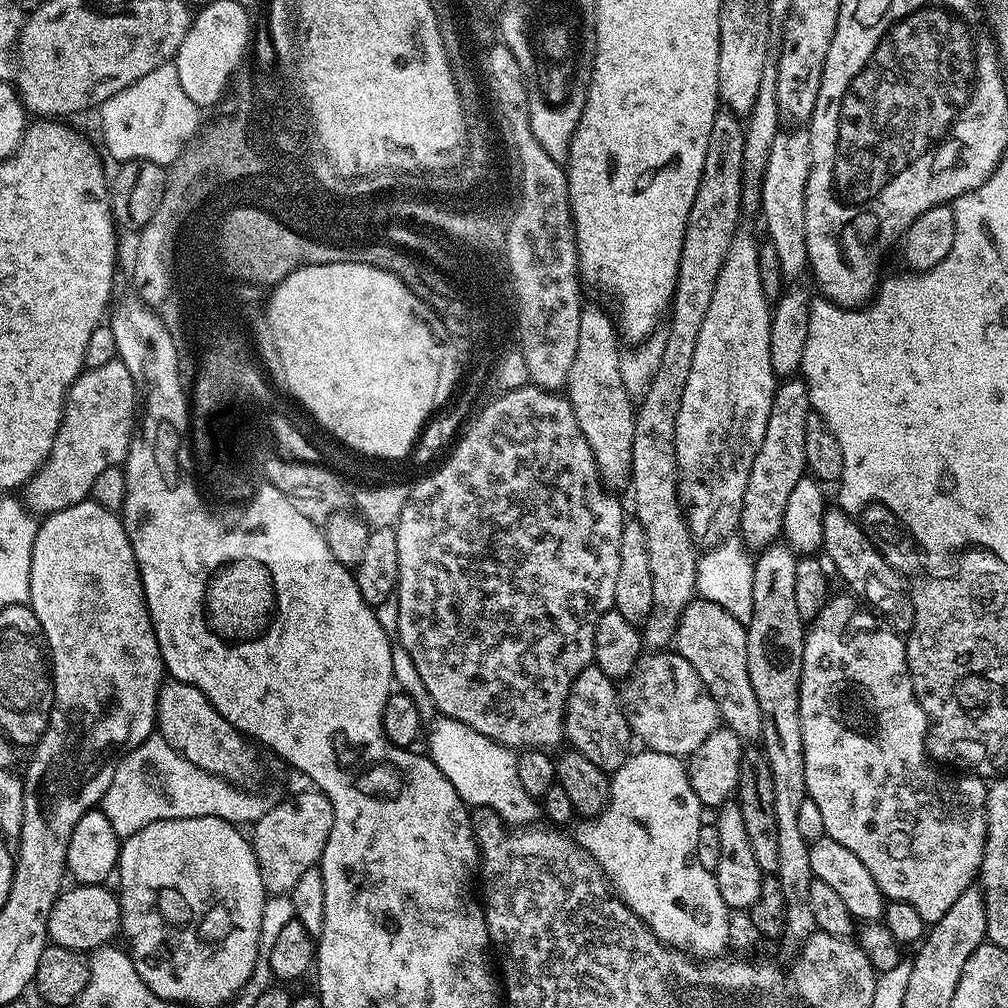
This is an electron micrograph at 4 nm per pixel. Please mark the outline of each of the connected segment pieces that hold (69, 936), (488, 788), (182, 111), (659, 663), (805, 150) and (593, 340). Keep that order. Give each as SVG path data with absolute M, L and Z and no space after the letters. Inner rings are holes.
M77 883L65 887L54 902L54 910L50 910L49 941L75 952L91 953L93 948L113 943L117 939L115 936L119 937L121 932L119 895L104 884Z
M395 647L389 655L389 673L397 691L406 693L415 702L421 725L428 726L428 723L436 719L432 724L432 733L428 736L427 755L434 762L434 766L438 766L438 770L446 774L450 786L458 790L465 804L473 809L494 810L508 826L535 825L538 804L534 797L522 790L522 782L518 782L513 749L478 734L478 730L454 718L438 715L434 700L426 690L426 684L421 681L414 662L410 661L410 656L404 648Z
M172 62L150 70L146 78L138 78L138 82L126 86L126 90L102 102L98 109L100 132L104 135L104 148L116 159L116 162L145 160L165 166L173 165L182 155L188 140L195 135L202 124L200 114L202 114L202 108L192 102L182 90L182 85L178 80L178 70Z
M666 650L649 655L647 660L622 684L622 707L628 717L628 726L633 737L639 743L641 740L644 743L641 745L647 751L687 758L694 750L698 750L698 746L702 746L702 742L706 742L706 738L710 738L713 730L721 727L722 721L716 700L708 693L702 678L698 678L698 670L694 670L694 666L690 666L690 662L686 662L686 658L682 658L679 652Z
M792 130L796 132L781 131L774 138L772 153L766 162L764 179L759 185L760 202L758 212L764 215L764 228L768 231L767 243L778 254L781 263L781 274L788 282L796 282L800 275L805 275L808 268L808 255L806 254L806 184L810 178L810 166L812 165L812 151L810 150L810 138L804 130Z
M581 307L578 350L574 353L574 366L570 366L566 398L572 404L574 418L596 459L597 473L608 490L617 490L629 483L636 425L634 402L622 382L619 343L613 321L611 324L596 308Z

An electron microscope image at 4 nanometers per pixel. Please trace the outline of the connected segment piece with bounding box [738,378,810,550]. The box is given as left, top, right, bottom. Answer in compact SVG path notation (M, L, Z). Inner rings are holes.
M788 378L777 387L770 418L766 418L766 438L758 458L750 466L744 505L740 515L739 539L749 550L763 550L781 539L786 518L786 502L794 486L806 474L806 422L810 415L808 386L800 378Z

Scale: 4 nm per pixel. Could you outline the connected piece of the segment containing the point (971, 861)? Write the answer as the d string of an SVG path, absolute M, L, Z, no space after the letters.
M833 595L828 603L820 609L815 620L807 625L804 634L804 649L802 650L802 678L800 679L800 693L798 694L798 718L802 726L802 754L804 755L804 769L806 770L807 799L818 806L822 813L822 826L825 837L838 842L874 878L878 890L889 901L897 900L909 904L922 916L925 925L936 924L958 902L960 895L967 888L973 887L974 881L980 875L980 863L984 857L984 843L988 833L988 819L984 807L988 801L988 788L979 776L971 774L953 774L951 771L939 772L937 765L928 755L928 737L930 725L928 716L917 702L912 689L912 676L908 673L908 659L906 658L905 637L891 627L859 628L852 621L852 607L858 603L857 597Z

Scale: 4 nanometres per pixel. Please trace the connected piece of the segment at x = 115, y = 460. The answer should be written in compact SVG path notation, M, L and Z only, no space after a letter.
M119 358L106 362L106 366L81 372L68 391L64 417L47 462L22 489L24 507L43 518L89 499L94 478L98 478L102 470L123 465L137 427L138 386Z

